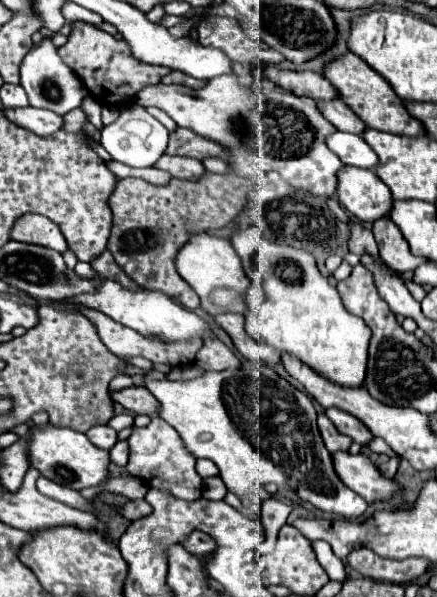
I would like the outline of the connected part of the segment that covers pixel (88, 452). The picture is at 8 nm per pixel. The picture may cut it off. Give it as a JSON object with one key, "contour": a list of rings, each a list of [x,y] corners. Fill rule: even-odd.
{"contour":[[[51,422],[37,426],[33,424],[29,434],[25,436],[27,440],[27,456],[29,456],[29,466],[39,470],[41,476],[73,488],[73,490],[83,490],[89,486],[99,486],[107,480],[107,466],[109,466],[109,452],[93,446],[83,432],[77,432],[69,426],[53,426]]]}

